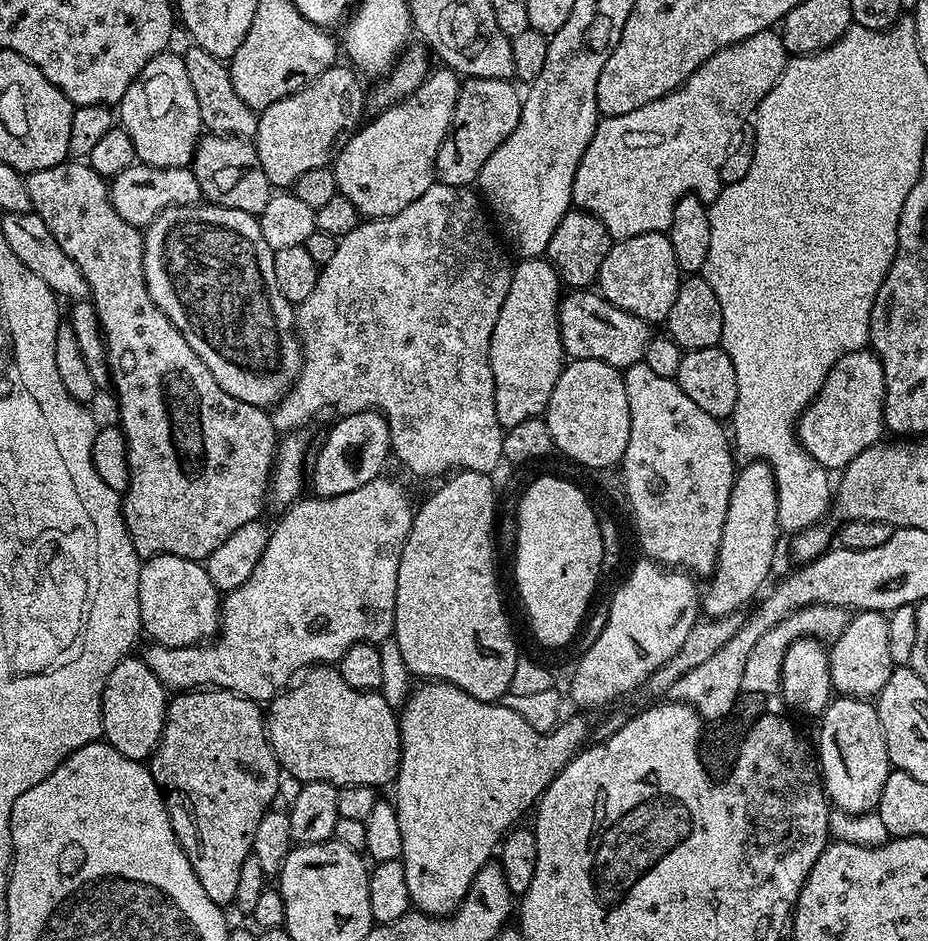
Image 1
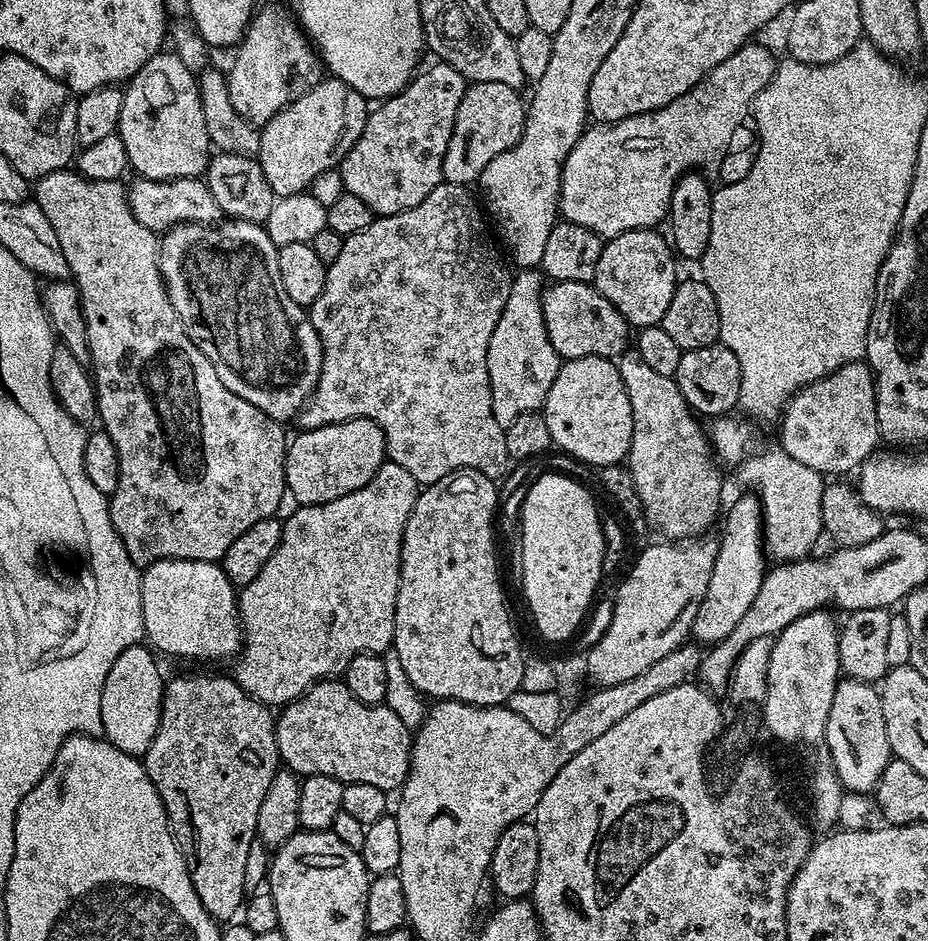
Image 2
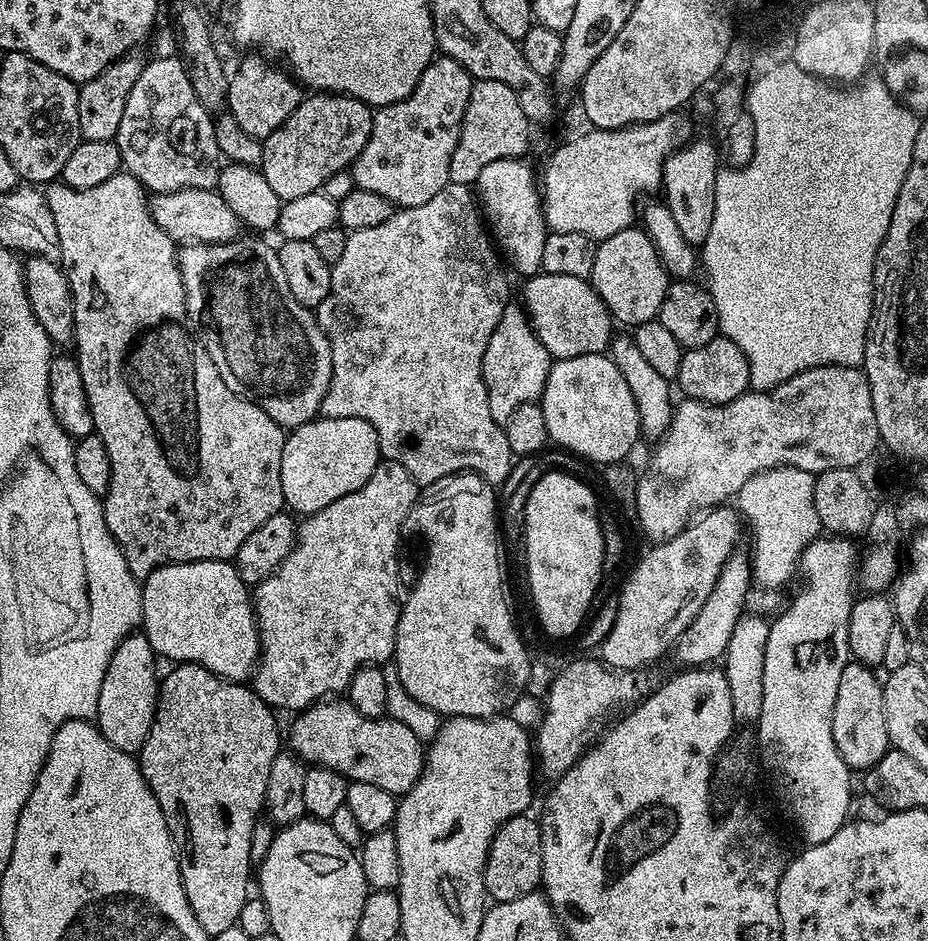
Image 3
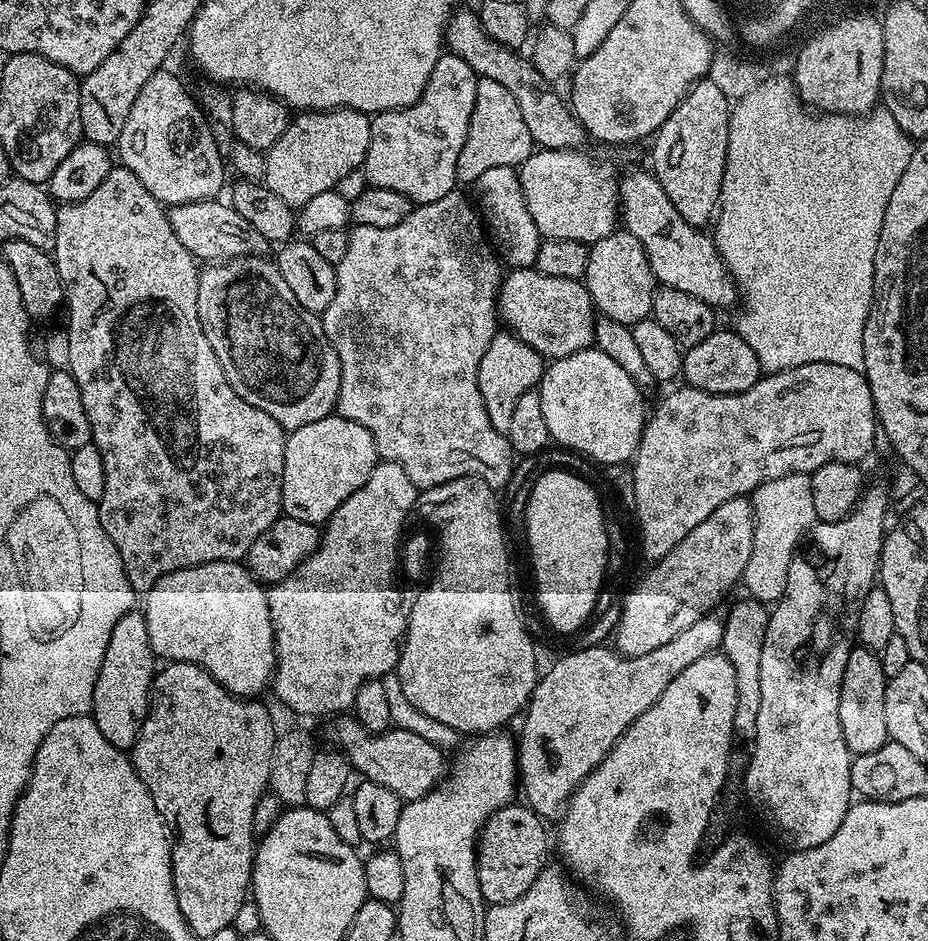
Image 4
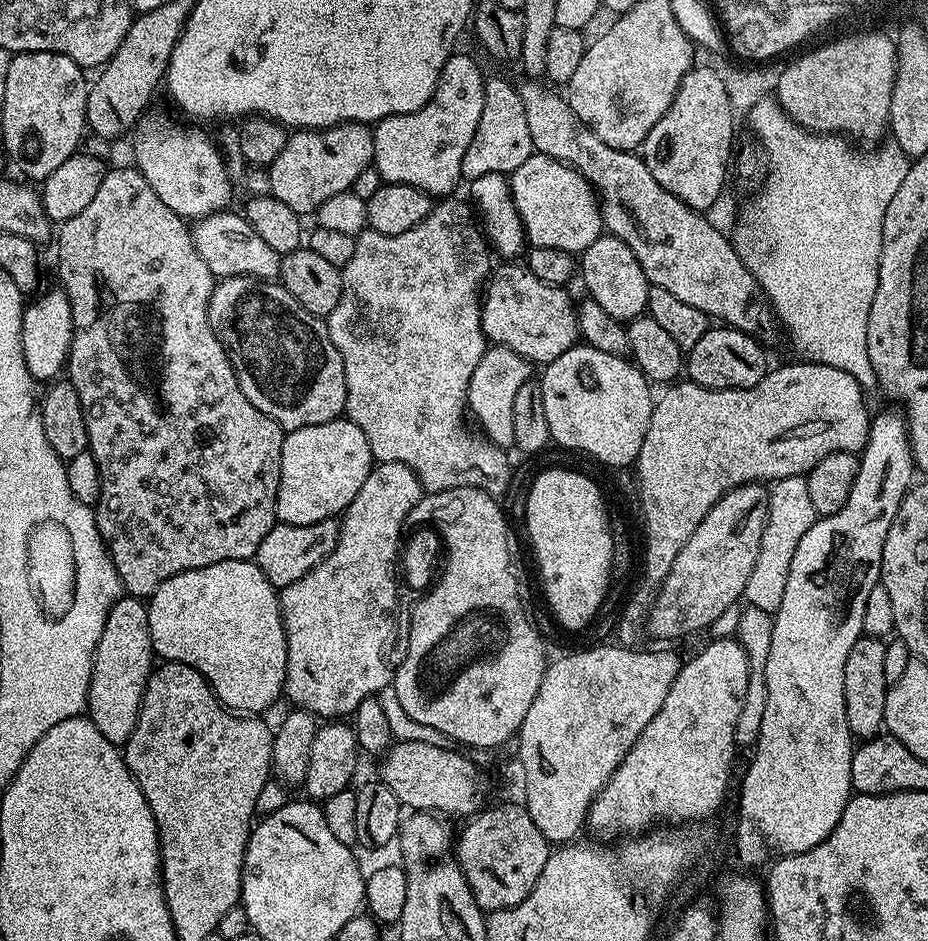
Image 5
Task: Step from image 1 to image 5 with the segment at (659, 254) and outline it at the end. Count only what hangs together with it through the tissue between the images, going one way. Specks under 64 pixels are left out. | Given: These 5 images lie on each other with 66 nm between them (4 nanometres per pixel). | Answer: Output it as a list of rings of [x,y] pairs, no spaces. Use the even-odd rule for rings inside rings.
[[[601,234],[591,246],[586,246],[586,250],[578,256],[578,276],[584,279],[584,288],[587,295],[610,318],[627,322],[637,320],[648,311],[648,289],[650,287],[646,274],[634,258],[634,250],[626,246],[617,236],[611,234]]]

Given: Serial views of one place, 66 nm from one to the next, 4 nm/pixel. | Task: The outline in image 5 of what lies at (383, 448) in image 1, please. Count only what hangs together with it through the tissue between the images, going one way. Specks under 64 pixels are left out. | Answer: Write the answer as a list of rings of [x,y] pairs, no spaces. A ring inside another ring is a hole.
[[[341,418],[322,422],[318,426],[291,429],[282,442],[280,485],[276,499],[277,521],[294,526],[310,526],[314,522],[339,517],[350,506],[350,502],[354,502],[354,494],[362,490],[362,482],[366,482],[373,467],[370,442],[366,442],[366,434],[362,434],[352,420]]]

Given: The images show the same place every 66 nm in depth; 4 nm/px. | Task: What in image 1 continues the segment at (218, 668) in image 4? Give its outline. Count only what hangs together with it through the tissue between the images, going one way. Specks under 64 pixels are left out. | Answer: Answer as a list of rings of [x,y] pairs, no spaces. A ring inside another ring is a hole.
[[[150,556],[140,565],[138,578],[138,602],[140,603],[140,627],[149,641],[171,648],[190,646],[215,637],[222,615],[222,593],[210,582],[210,574],[198,560],[177,556]]]

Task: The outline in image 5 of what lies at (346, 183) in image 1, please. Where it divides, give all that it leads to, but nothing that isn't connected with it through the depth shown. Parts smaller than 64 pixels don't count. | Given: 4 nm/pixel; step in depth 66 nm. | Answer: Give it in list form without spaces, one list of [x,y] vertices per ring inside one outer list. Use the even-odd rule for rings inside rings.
[[[457,51],[442,66],[442,74],[426,106],[377,120],[372,128],[372,163],[381,181],[414,186],[433,198],[451,197],[456,183],[462,180],[460,171],[462,158],[466,158],[466,146],[470,146],[478,118],[482,118],[485,79],[475,58]]]

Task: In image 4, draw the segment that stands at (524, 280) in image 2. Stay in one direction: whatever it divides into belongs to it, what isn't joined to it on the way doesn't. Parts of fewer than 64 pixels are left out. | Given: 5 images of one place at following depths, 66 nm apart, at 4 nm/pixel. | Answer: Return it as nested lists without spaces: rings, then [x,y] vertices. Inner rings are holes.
[[[507,330],[497,331],[490,346],[486,346],[482,362],[478,362],[478,390],[482,394],[486,414],[490,414],[490,422],[500,432],[506,434],[510,430],[510,422],[514,418],[514,402],[518,402],[522,394],[533,391],[539,385],[545,367],[544,357]]]

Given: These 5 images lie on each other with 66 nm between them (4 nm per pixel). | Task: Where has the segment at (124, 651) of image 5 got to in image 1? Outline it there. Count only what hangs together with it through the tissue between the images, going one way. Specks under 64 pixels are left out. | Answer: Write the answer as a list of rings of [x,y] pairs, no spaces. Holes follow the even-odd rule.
[[[136,654],[125,656],[118,662],[118,666],[114,666],[114,670],[110,670],[104,687],[103,739],[114,746],[118,754],[131,760],[147,761],[160,741],[169,699],[164,683],[153,674],[150,666],[146,666],[144,659]]]

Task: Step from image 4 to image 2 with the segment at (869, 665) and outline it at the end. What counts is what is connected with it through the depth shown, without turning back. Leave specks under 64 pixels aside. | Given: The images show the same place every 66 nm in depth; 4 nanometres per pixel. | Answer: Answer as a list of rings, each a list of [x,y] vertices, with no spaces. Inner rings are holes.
[[[844,678],[836,685],[830,718],[826,718],[823,747],[828,749],[840,785],[849,793],[868,794],[875,789],[882,778],[882,770],[886,770],[894,757],[890,738],[886,738],[880,693],[869,681]]]

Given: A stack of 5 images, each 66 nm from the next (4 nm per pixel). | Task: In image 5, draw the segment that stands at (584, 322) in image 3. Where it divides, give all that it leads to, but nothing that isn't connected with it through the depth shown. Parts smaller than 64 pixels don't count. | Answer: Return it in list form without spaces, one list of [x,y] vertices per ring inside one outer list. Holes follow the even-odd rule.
[[[504,262],[501,265],[488,277],[480,301],[485,337],[493,345],[522,354],[522,358],[536,366],[554,362],[554,358],[566,354],[566,350],[577,347],[580,331],[576,304],[568,297],[569,289],[534,278],[523,263]]]

